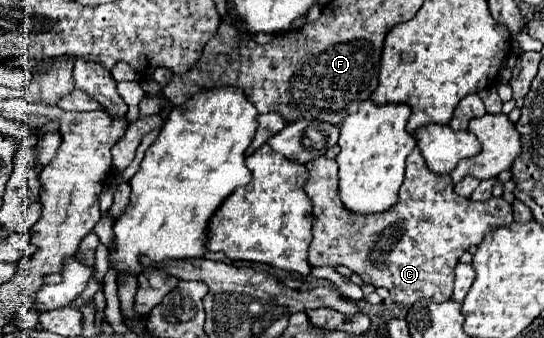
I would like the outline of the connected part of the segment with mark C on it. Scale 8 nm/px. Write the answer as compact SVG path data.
M415 148L407 158L405 180L399 190L399 200L385 214L349 214L337 198L337 162L325 156L307 164L309 182L305 192L313 202L313 242L309 246L309 264L311 266L347 266L363 278L365 284L383 286L389 290L397 306L411 306L419 298L433 298L435 302L445 302L453 292L453 268L459 262L459 256L469 248L481 244L481 238L489 230L509 226L513 222L513 208L503 198L491 198L487 202L473 202L461 198L453 192L453 182L449 176L435 176L425 168L421 152Z

